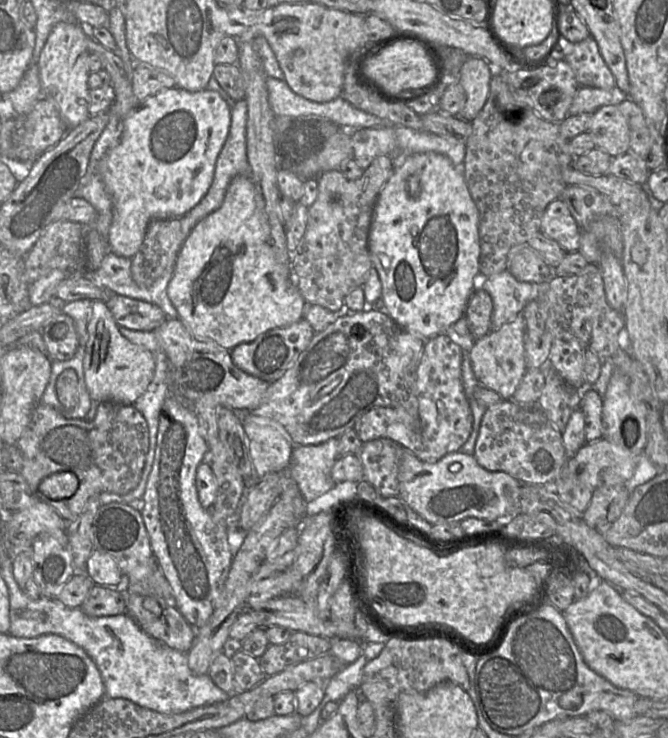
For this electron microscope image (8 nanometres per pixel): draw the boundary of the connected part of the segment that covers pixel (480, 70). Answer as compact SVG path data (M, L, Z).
M468 57L462 65L457 81L465 92L465 102L459 117L472 121L484 107L490 91L490 80L494 69L478 57Z

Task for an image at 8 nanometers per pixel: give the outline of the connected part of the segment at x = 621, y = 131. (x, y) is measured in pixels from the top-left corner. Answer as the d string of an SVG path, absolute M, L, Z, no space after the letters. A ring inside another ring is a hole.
M605 105L591 114L587 132L595 147L612 158L630 151L630 128L618 105Z

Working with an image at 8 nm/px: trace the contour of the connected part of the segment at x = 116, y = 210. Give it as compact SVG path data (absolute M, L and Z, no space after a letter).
M179 87L138 102L123 122L118 143L98 165L112 201L112 222L106 237L109 250L132 258L149 223L180 217L209 190L219 153L231 126L231 107L216 91L189 92Z

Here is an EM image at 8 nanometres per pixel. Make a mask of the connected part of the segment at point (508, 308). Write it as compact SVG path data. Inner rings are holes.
M506 269L491 277L478 274L475 290L486 291L492 299L492 329L499 329L521 314L532 292L532 284L517 280Z

